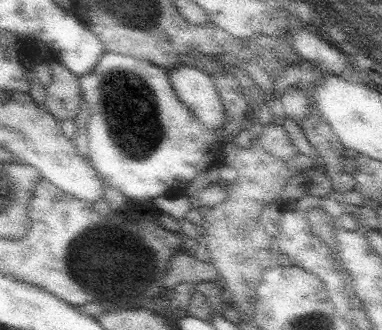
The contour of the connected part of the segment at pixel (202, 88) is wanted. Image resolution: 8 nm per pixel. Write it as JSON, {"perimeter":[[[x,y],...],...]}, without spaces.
{"perimeter":[[[179,66],[169,72],[177,98],[199,118],[207,130],[217,130],[225,122],[225,106],[209,72]]]}

